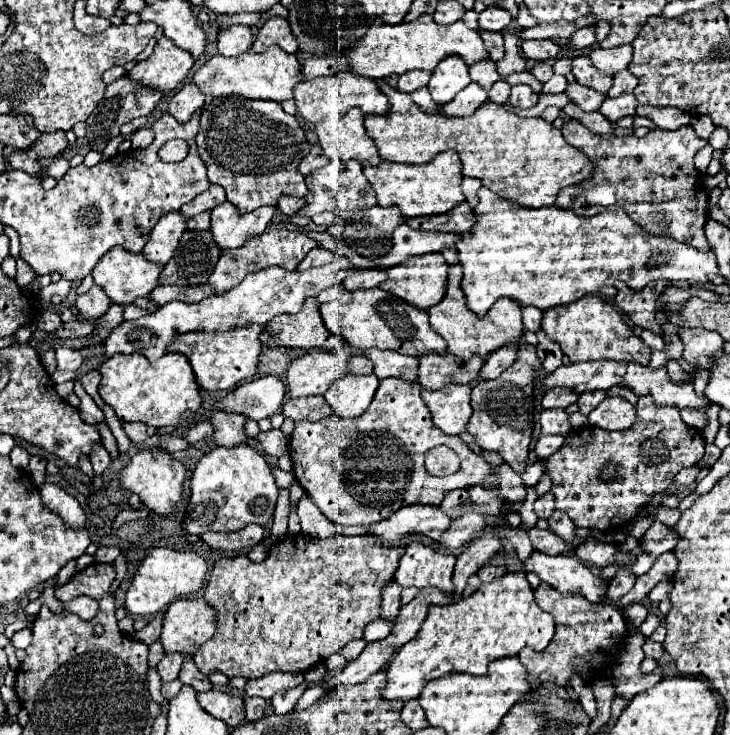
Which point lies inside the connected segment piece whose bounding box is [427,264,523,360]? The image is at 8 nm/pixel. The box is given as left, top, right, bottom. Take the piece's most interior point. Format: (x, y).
(466, 334)

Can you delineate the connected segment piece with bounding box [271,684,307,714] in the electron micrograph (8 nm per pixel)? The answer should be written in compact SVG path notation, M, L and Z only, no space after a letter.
M299 684L299 686L295 686L295 688L277 692L277 694L271 698L271 704L273 704L275 714L287 714L287 712L291 712L291 710L295 708L299 696L305 692L305 688L307 688L305 684Z

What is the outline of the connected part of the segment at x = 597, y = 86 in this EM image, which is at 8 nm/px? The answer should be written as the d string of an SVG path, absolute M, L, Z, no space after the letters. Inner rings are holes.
M575 56L571 58L571 72L575 76L575 80L583 86L593 88L595 92L607 94L607 90L613 84L613 78L607 74L601 74L589 60L589 56Z

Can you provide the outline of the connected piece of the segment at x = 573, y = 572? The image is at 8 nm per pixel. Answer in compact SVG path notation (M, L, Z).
M533 552L521 562L521 568L525 574L537 574L543 582L561 592L581 592L589 602L599 602L605 594L605 582L573 556L547 556L543 552Z

